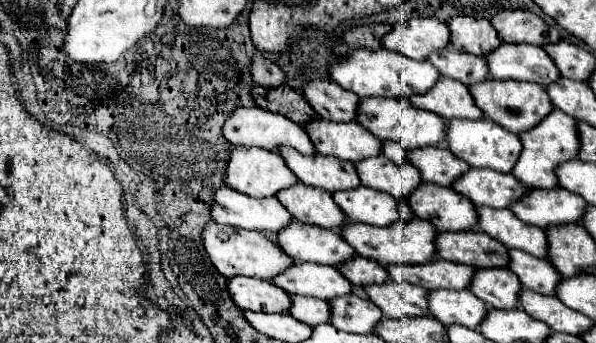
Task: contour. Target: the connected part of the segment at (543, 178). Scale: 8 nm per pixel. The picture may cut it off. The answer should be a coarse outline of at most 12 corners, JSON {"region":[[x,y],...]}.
{"region":[[552,109],[520,133],[510,173],[528,187],[558,187],[552,169],[578,157],[576,119]]}

